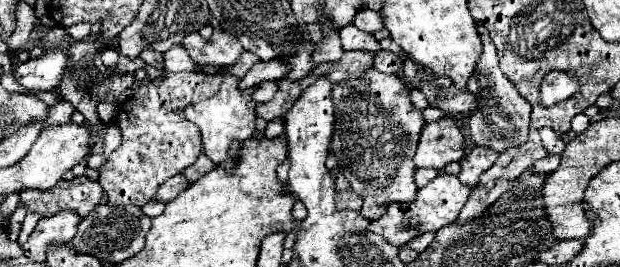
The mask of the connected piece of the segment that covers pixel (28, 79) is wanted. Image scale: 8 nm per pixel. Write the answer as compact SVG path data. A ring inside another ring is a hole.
M66 50L44 52L40 58L32 58L16 66L16 80L24 88L34 90L52 90L60 84L66 70L68 54Z

